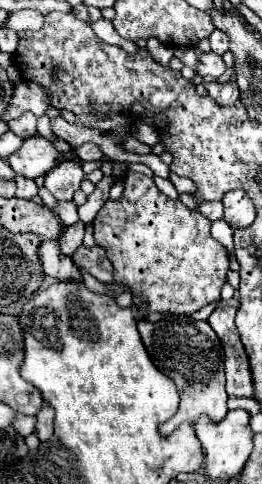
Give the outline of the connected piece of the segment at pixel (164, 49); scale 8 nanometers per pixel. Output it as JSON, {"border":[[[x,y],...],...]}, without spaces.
{"border":[[[149,38],[149,40],[147,40],[147,50],[149,50],[149,54],[151,54],[151,58],[153,58],[155,62],[159,62],[161,66],[169,66],[169,60],[173,58],[173,54],[169,52],[169,46],[161,44],[161,42],[155,40],[155,38]]]}

